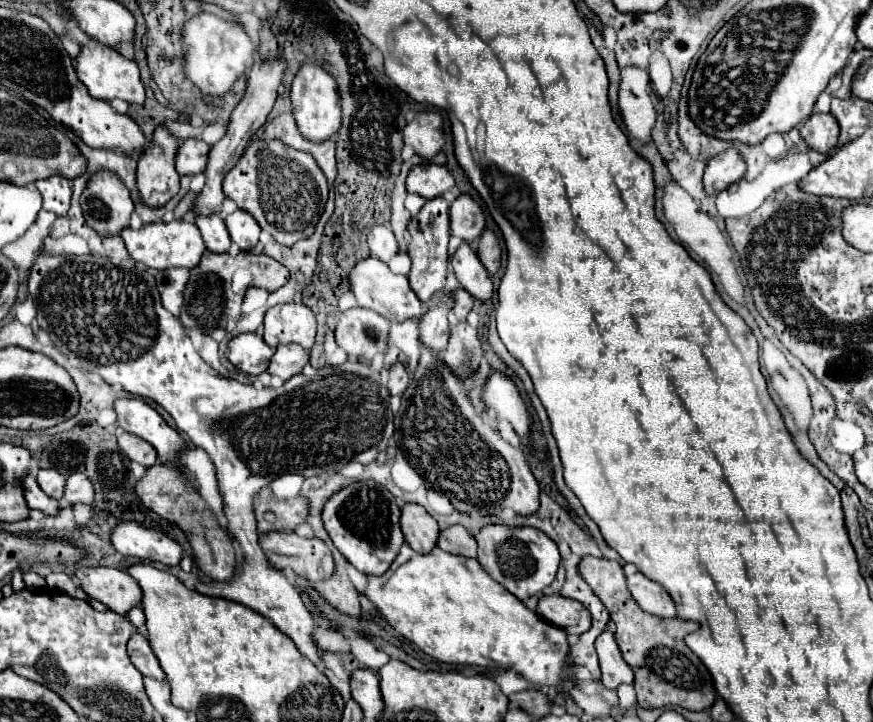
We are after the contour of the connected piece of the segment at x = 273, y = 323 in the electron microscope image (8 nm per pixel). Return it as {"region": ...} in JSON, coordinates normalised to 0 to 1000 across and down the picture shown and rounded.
{"region":[[[318,421],[305,432],[302,471],[307,479],[344,476],[355,485],[362,465],[362,440],[351,421]]]}

